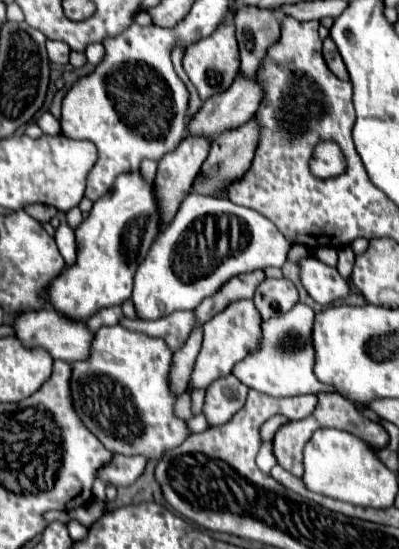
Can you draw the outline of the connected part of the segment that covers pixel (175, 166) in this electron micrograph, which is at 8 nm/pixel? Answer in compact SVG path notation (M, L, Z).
M186 137L176 151L164 155L158 163L158 173L154 179L154 195L158 195L158 219L160 219L160 231L174 219L178 205L182 203L182 199L190 193L192 181L198 175L206 155L208 155L208 147L210 141L202 139L202 137Z

